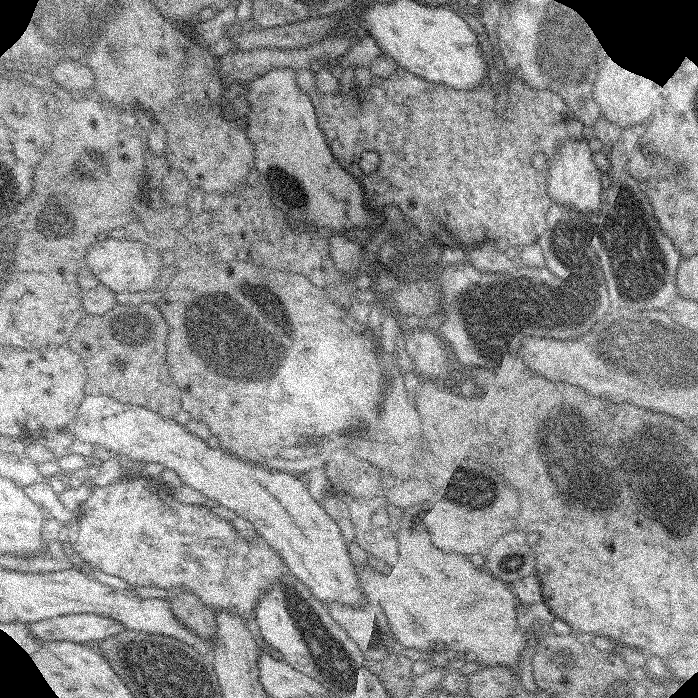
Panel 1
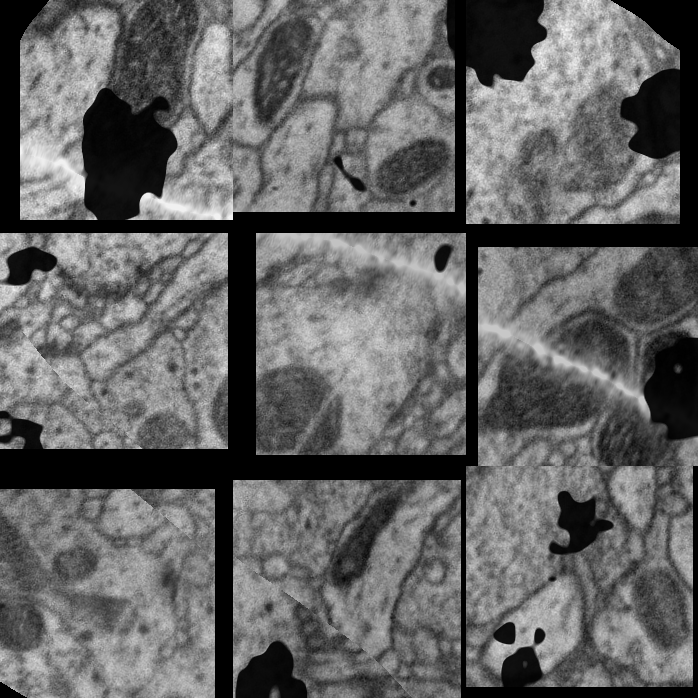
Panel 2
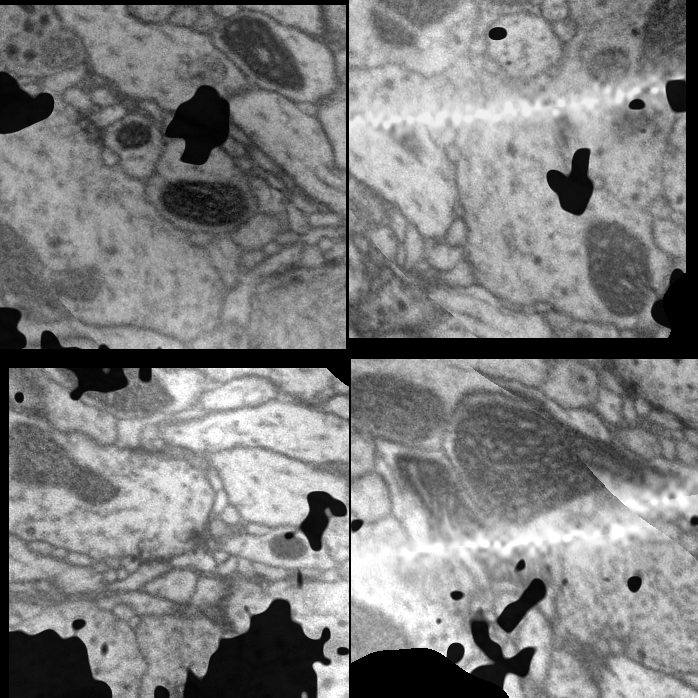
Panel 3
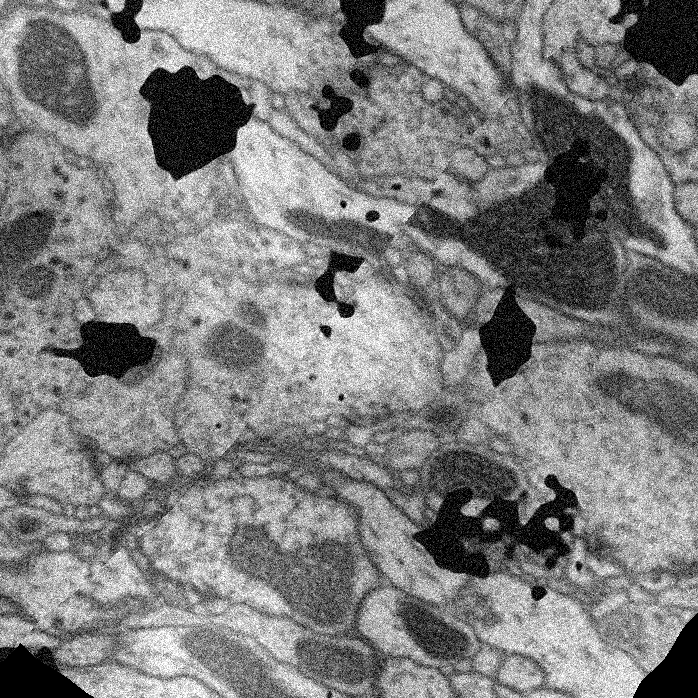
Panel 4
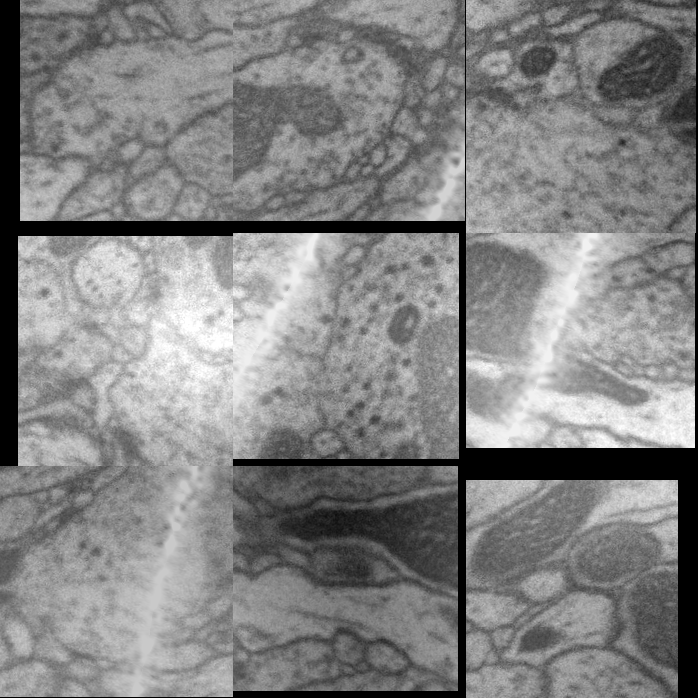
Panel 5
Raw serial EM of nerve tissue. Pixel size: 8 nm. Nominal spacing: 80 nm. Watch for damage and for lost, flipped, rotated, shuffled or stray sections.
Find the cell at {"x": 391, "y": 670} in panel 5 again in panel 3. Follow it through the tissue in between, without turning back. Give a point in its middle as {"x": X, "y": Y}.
{"x": 365, "y": 498}

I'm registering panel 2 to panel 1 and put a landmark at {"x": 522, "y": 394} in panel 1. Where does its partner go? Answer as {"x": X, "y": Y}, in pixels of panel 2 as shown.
{"x": 521, "y": 274}

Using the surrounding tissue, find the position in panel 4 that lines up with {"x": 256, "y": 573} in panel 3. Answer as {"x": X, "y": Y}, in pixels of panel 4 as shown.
{"x": 60, "y": 498}

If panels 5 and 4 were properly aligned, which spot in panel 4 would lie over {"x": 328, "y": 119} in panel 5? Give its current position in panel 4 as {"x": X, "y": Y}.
{"x": 242, "y": 528}

